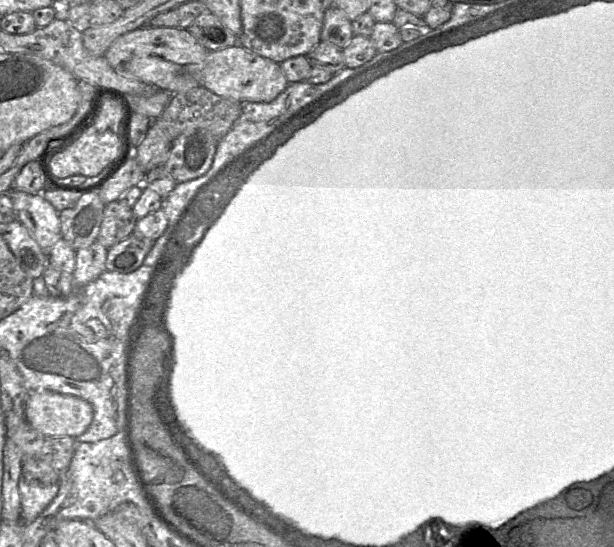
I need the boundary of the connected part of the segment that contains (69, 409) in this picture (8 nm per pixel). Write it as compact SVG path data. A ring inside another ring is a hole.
M29 391L25 416L29 425L51 437L83 434L93 419L93 408L85 400L52 391Z

